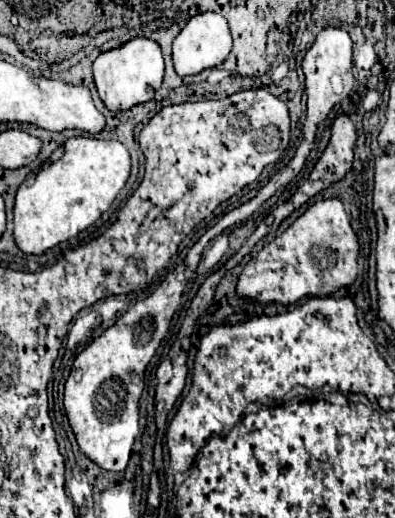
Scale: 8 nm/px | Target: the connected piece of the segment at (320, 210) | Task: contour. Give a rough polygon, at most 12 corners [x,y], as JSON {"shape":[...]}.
{"shape":[[323,199],[265,245],[237,293],[325,297],[357,277],[359,241]]}

